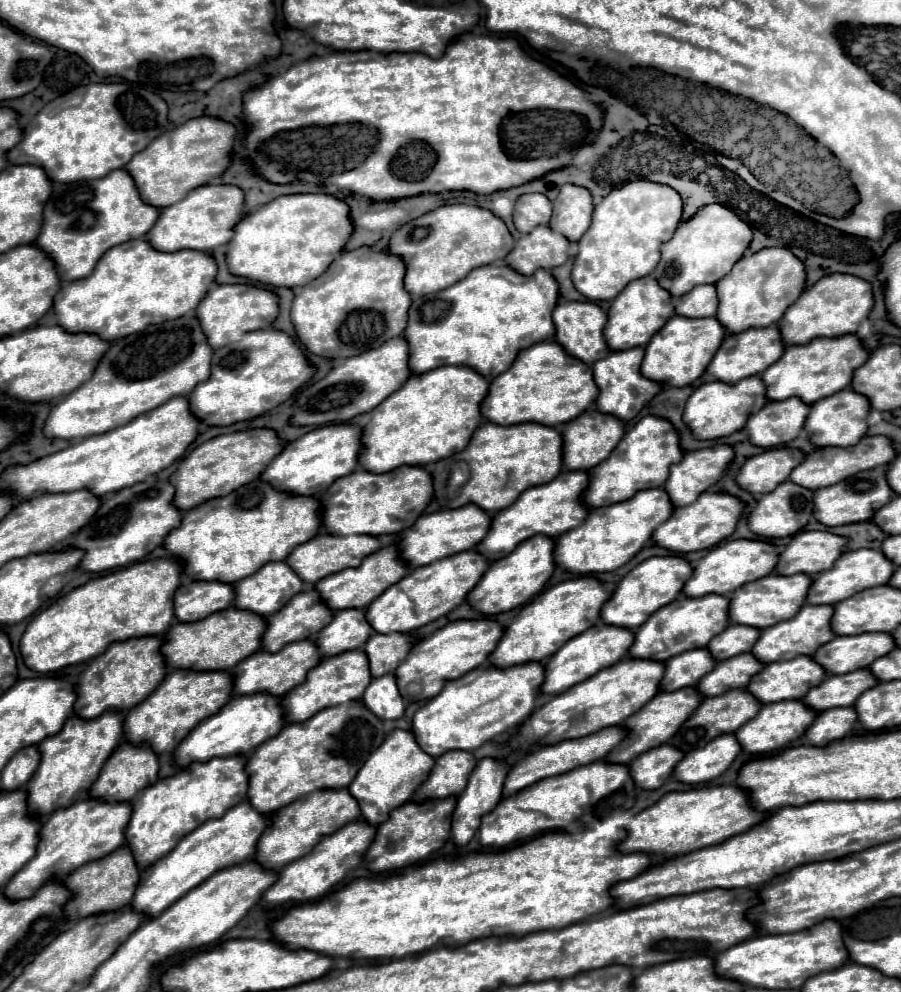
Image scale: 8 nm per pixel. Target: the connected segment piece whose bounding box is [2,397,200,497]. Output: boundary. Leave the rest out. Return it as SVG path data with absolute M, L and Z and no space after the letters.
M174 397L166 405L160 405L150 413L142 413L128 425L88 437L80 443L70 445L64 451L38 459L30 465L6 469L2 475L2 489L18 497L28 497L36 489L60 493L86 487L98 497L102 497L110 491L130 487L138 481L146 481L150 475L160 473L162 469L184 457L188 445L194 443L200 433L198 425L198 417L190 413L190 401L186 397Z

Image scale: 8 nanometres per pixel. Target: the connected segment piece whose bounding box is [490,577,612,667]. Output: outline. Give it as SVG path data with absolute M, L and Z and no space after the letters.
M578 577L562 581L554 587L548 587L540 595L536 595L528 605L522 607L512 625L506 627L506 633L494 653L490 655L492 663L498 667L510 667L528 661L544 663L550 659L570 637L584 633L600 619L602 605L610 599L612 591L604 587L596 577Z

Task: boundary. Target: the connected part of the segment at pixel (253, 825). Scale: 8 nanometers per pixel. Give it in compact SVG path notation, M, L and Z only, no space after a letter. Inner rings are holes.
M242 801L234 805L234 809L228 809L222 817L202 823L198 829L194 829L194 833L182 837L182 841L168 855L142 869L142 881L138 883L132 901L134 909L150 909L150 917L158 917L166 907L184 897L190 889L204 883L212 873L252 859L258 837L262 837L262 833L270 827L270 821L272 815L258 813L250 801Z

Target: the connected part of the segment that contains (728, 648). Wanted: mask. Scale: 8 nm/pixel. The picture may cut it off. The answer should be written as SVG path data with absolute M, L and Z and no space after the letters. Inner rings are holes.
M728 625L710 641L708 651L716 661L730 659L734 655L750 651L754 647L754 641L758 641L758 633L760 631L750 629L750 625Z

